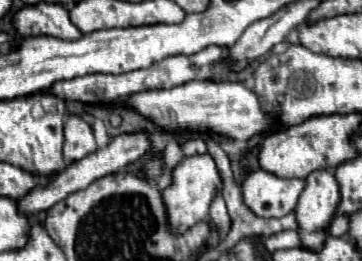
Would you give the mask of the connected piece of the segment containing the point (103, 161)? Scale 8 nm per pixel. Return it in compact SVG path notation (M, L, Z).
M146 131L122 133L122 135L114 137L106 147L96 149L94 153L86 155L84 159L70 163L64 171L58 173L58 177L54 179L54 185L50 185L50 189L38 189L38 193L30 193L30 197L26 197L26 201L22 201L22 209L26 209L26 213L30 213L30 215L40 213L40 211L48 211L54 203L62 201L62 199L68 197L70 193L82 191L82 189L86 189L90 183L94 183L96 179L106 177L106 175L112 175L112 173L118 173L118 171L122 171L124 167L128 167L130 163L140 161L140 159L150 151L150 147L152 147L152 141L150 141L150 135L148 135Z

